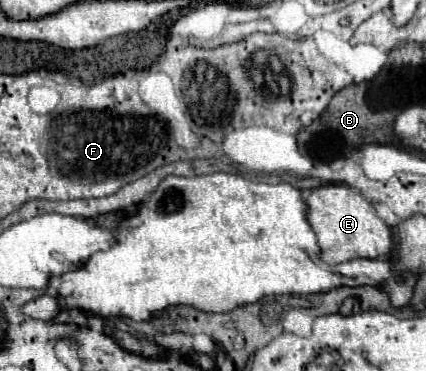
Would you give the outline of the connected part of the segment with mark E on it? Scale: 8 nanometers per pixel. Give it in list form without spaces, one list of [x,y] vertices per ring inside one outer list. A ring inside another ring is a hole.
[[[321,185],[309,193],[307,221],[317,235],[321,259],[325,263],[343,263],[351,259],[377,259],[393,251],[391,227],[375,215],[373,205],[347,185]]]

